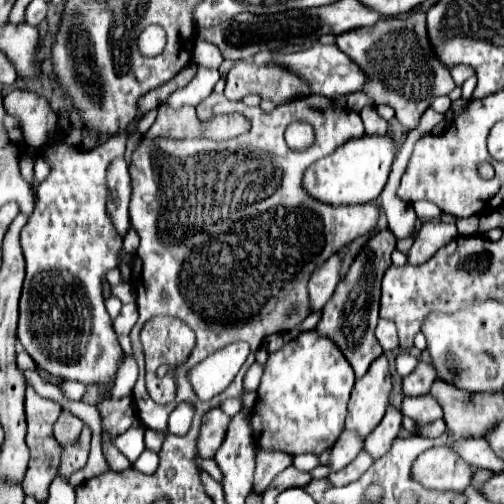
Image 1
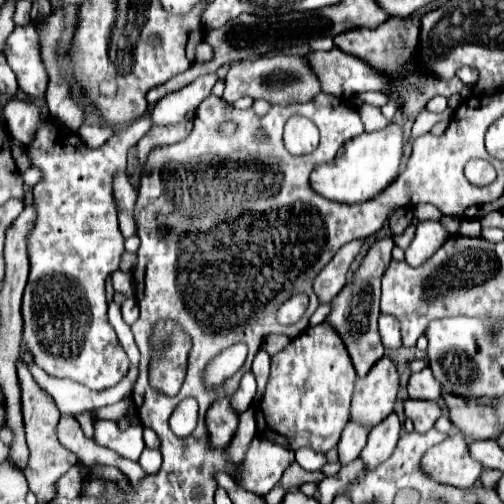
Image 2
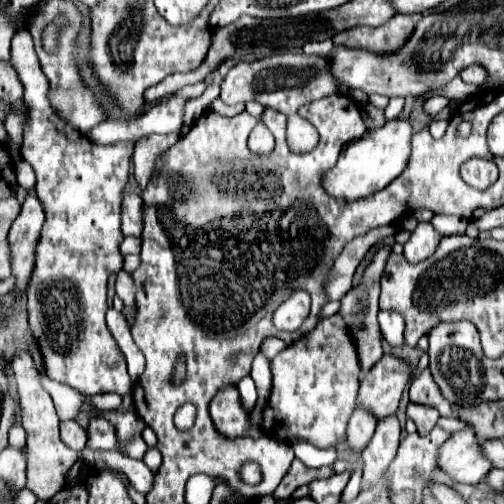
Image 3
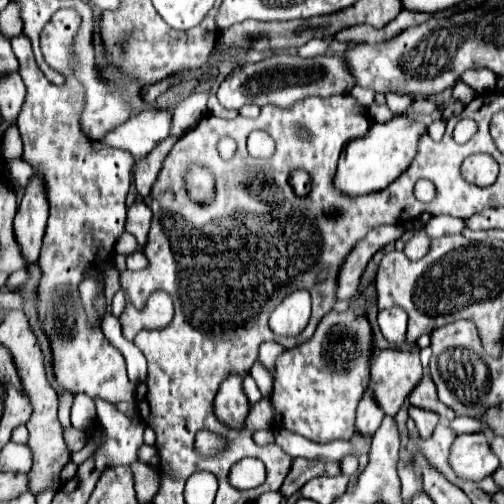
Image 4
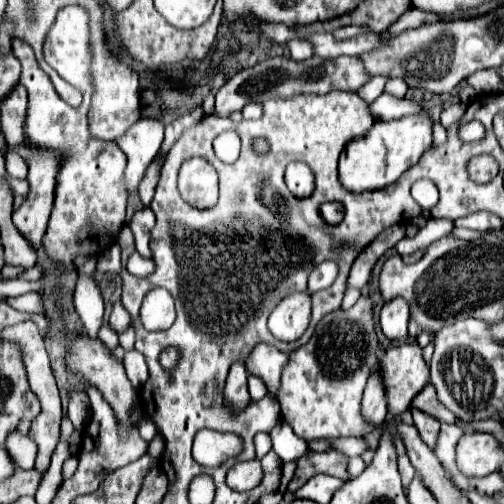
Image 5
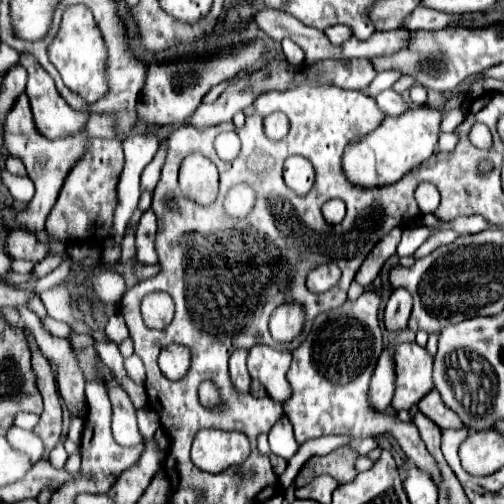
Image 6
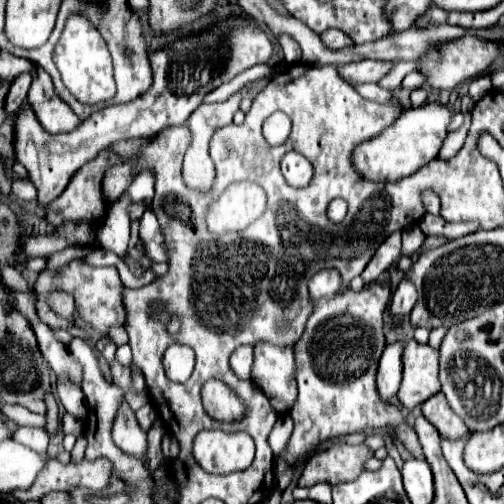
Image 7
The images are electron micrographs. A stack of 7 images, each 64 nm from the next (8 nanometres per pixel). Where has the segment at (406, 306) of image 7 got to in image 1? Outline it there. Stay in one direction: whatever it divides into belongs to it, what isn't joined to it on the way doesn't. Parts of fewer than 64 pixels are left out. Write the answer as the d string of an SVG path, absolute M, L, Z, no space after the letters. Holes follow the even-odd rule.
M380 320L376 328L376 340L380 342L382 350L398 350L398 336L396 336L396 326L390 320Z

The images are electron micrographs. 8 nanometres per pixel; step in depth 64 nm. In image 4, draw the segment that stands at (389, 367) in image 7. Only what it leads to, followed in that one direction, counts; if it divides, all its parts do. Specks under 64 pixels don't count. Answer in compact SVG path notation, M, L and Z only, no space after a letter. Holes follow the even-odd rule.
M366 392L356 410L356 434L372 436L378 430L382 418L384 418L384 412L380 412L380 406Z

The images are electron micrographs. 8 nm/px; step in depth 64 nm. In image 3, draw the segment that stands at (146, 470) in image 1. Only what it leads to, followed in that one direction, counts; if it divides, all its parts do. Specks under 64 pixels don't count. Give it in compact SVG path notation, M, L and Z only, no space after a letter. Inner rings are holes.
M148 448L148 452L144 454L144 458L142 458L142 462L146 462L154 472L160 468L160 464L162 464L162 456L160 456L160 452L158 452L158 448Z

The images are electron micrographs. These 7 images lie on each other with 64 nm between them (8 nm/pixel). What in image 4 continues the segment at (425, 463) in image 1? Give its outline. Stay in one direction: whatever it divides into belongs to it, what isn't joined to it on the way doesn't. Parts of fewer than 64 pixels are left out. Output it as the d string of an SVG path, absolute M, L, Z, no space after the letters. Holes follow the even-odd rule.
M482 432L456 436L448 454L448 464L458 478L472 482L490 476L500 466Z

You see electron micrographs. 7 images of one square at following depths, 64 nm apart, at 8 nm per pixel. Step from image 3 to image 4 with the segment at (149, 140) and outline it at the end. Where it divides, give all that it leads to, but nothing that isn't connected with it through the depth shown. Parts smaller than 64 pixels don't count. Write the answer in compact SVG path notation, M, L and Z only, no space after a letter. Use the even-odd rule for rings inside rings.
M168 136L166 140L158 142L150 154L146 154L142 160L138 160L138 166L134 172L134 184L136 184L136 190L140 192L142 198L150 194L150 188L152 188L152 184L154 184L154 180L162 168L166 154L174 146L174 142L176 142L176 138Z

